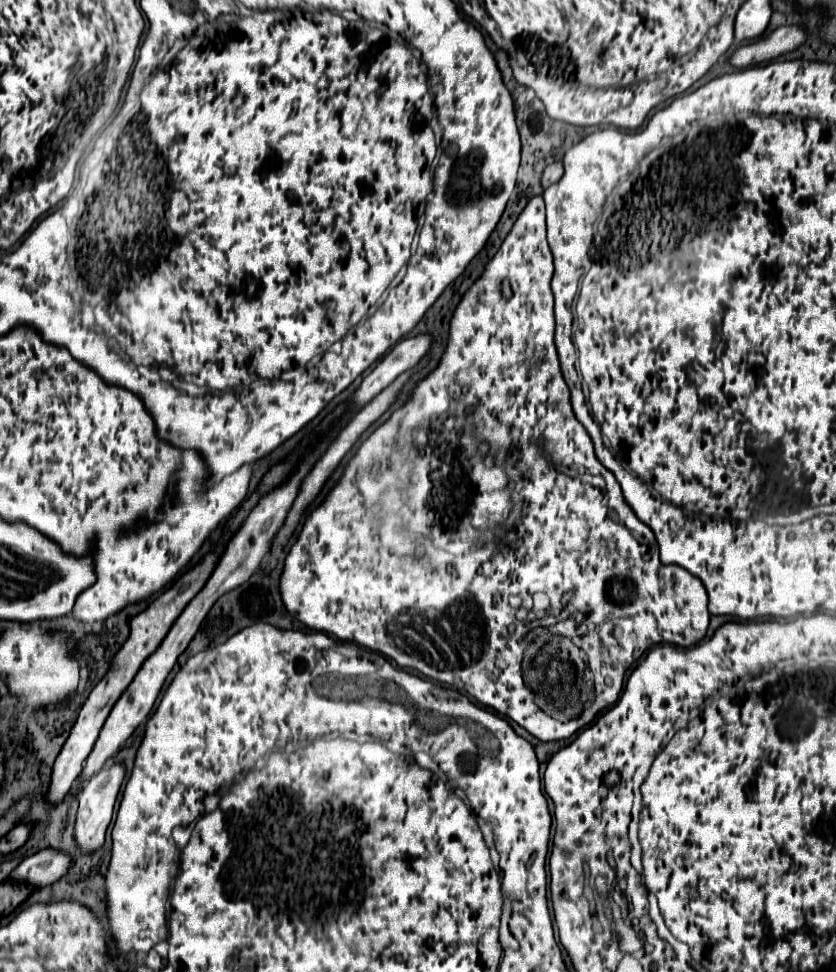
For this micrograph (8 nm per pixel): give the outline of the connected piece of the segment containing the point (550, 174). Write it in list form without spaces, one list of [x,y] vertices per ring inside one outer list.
[[[561,162],[549,164],[549,166],[543,170],[543,176],[541,176],[541,186],[543,186],[543,190],[549,188],[551,184],[555,184],[561,176],[563,176],[563,164],[561,164]]]

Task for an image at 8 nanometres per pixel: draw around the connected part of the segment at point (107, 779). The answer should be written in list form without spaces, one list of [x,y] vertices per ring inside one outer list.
[[[111,764],[111,766],[105,766],[99,774],[95,774],[89,780],[89,784],[81,790],[81,794],[79,794],[77,820],[75,820],[75,828],[73,828],[73,838],[75,838],[77,846],[79,846],[81,856],[89,856],[89,854],[97,852],[103,846],[105,832],[107,832],[109,822],[111,822],[113,806],[115,806],[115,800],[117,800],[117,794],[119,794],[123,776],[125,776],[123,764]]]

